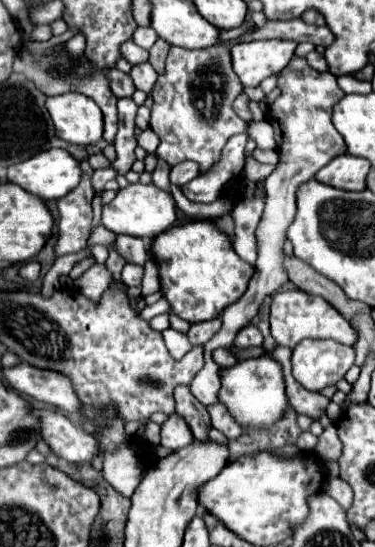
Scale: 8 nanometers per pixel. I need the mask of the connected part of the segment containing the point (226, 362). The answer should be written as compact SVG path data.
M216 349L216 351L212 351L212 359L214 359L214 363L218 365L218 367L232 367L238 359L232 355L232 353L228 353L226 349Z

